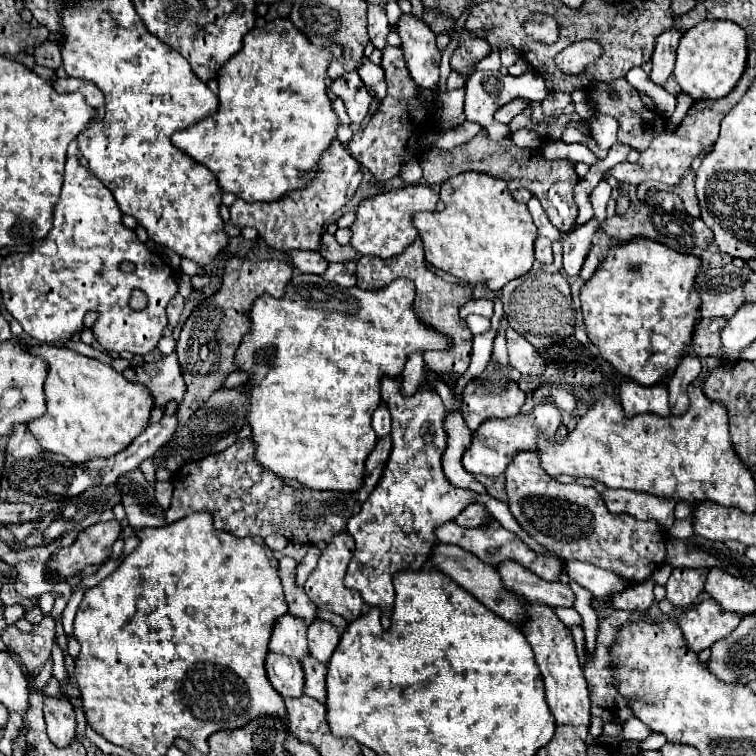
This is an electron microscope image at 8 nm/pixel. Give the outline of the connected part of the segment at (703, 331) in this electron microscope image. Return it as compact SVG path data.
M703 318L695 324L693 340L689 344L689 352L697 356L717 356L721 352L721 328L725 326L725 318Z

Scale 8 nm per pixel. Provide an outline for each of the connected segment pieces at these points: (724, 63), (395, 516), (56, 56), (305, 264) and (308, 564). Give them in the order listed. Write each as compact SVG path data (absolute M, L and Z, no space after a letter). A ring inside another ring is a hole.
M703 20L689 28L677 46L675 58L675 82L693 100L723 98L741 78L747 62L747 38L745 32L731 20Z
M385 376L381 380L381 400L391 412L393 446L375 490L361 506L361 512L347 522L347 530L355 538L355 554L347 568L345 586L359 590L369 606L381 606L385 612L381 614L381 624L389 628L395 602L393 574L399 570L421 570L437 542L433 530L457 518L473 500L487 504L491 496L479 496L447 482L441 470L441 454L447 442L443 430L445 406L435 390L419 386L413 396L405 396L401 376Z
M47 40L41 46L35 48L35 62L41 66L47 66L51 70L57 70L61 66L61 52L59 44L55 40Z
M293 250L287 252L287 256L291 258L293 266L299 272L311 272L311 274L323 274L327 268L325 258L321 258L319 252L303 252L303 250Z
M311 545L304 559L296 567L296 580L298 586L304 586L309 574L317 566L321 550Z

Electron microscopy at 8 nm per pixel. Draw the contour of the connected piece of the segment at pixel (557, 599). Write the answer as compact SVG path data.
M506 560L495 568L501 574L501 582L505 582L505 586L509 586L509 590L513 590L513 594L517 594L529 602L543 602L553 608L555 606L573 606L575 594L567 584L547 582L513 560Z

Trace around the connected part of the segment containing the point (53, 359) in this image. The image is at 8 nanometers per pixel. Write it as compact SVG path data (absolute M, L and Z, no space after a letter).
M23 344L23 350L43 358L49 366L43 386L47 412L27 422L29 432L45 450L63 454L71 462L109 458L125 450L129 442L147 428L153 398L145 386L127 382L123 374L115 372L109 364L77 354L65 346Z

